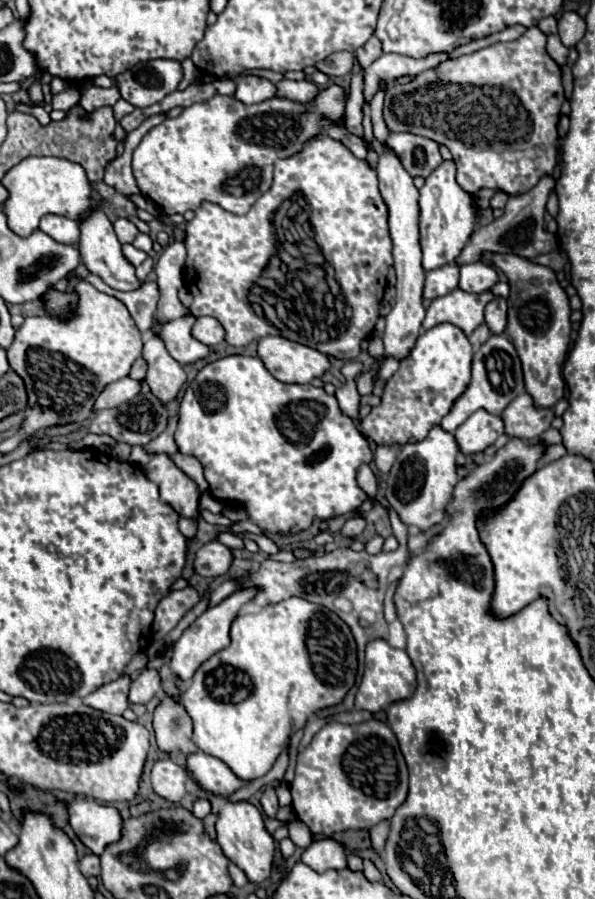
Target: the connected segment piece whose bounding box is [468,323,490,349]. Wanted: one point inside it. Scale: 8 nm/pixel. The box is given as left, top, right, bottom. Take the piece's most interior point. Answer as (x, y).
(481, 335)

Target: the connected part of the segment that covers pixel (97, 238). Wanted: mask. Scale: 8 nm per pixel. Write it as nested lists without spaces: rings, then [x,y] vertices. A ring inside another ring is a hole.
[[[96,209],[88,219],[80,221],[80,241],[78,241],[78,249],[82,255],[82,263],[94,273],[98,275],[106,285],[110,285],[112,289],[118,291],[134,291],[142,285],[142,281],[136,277],[134,273],[134,265],[124,257],[122,253],[122,245],[116,239],[114,227],[108,221],[108,217],[104,215],[104,211]]]

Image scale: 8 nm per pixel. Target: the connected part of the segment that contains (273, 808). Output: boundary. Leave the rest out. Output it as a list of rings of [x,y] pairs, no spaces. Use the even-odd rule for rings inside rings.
[[[266,787],[262,797],[260,797],[260,805],[262,805],[262,811],[268,815],[268,817],[274,817],[276,811],[278,811],[278,799],[276,799],[276,791],[274,787]]]

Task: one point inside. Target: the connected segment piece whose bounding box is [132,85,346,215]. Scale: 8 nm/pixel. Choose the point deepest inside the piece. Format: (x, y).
(221, 151)

